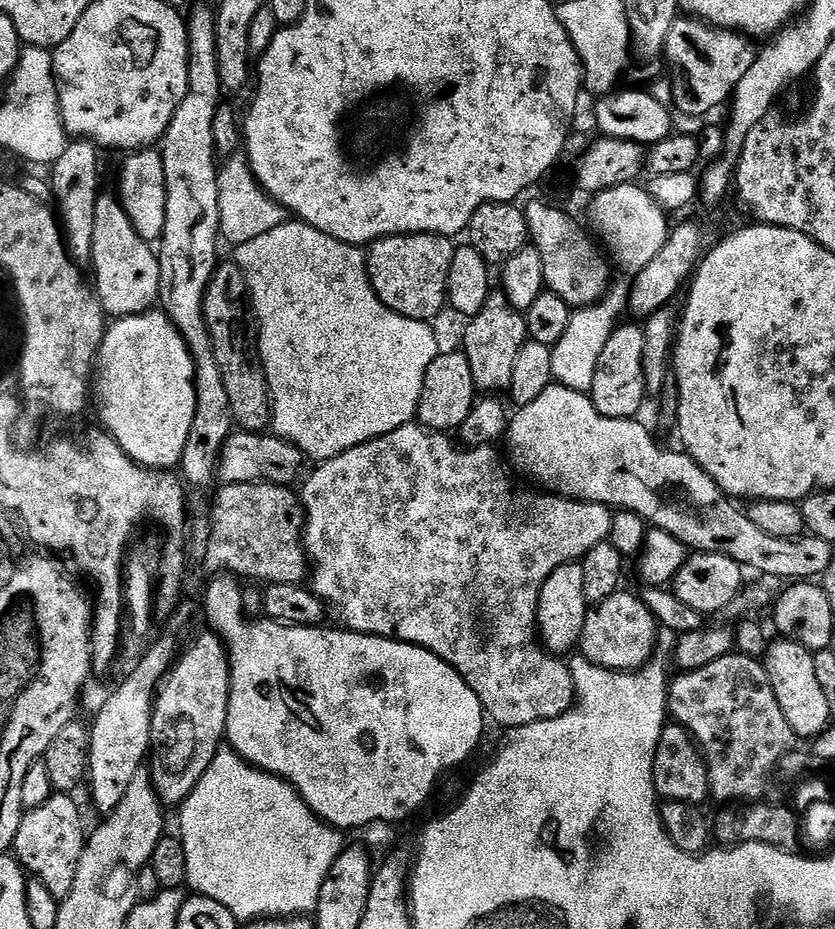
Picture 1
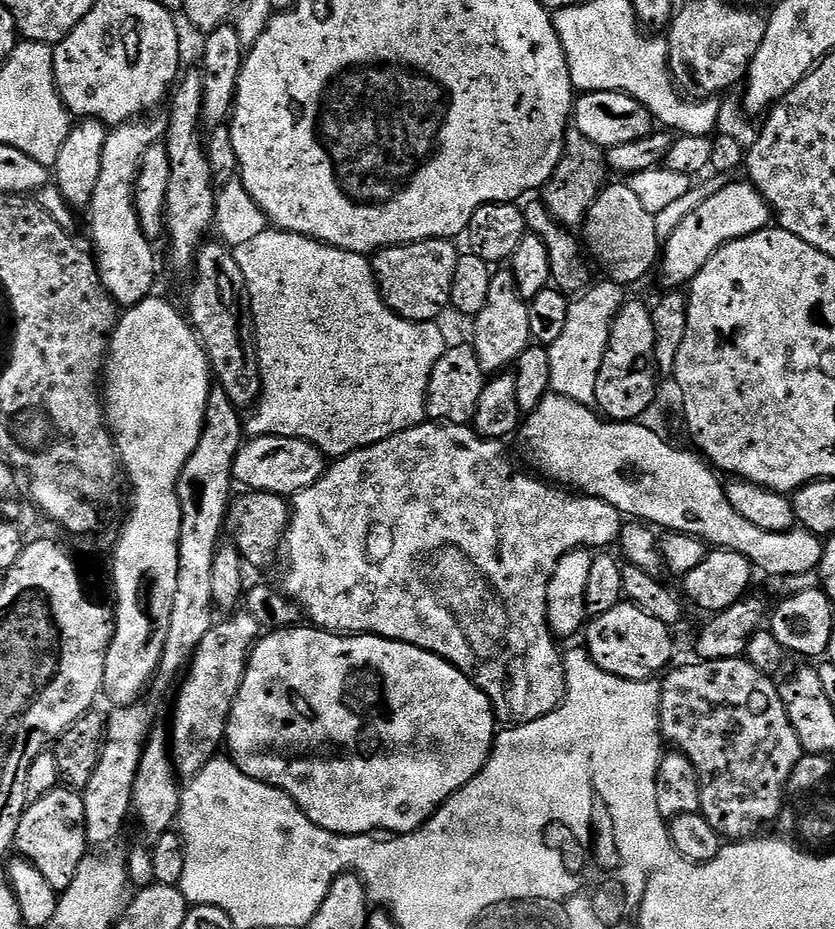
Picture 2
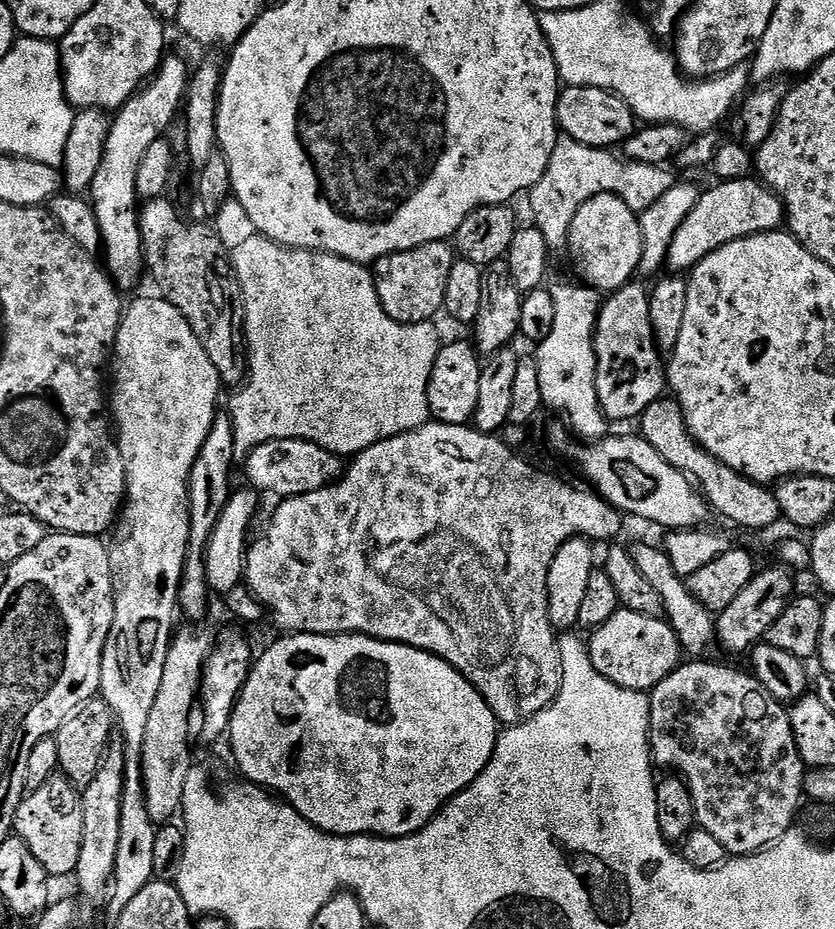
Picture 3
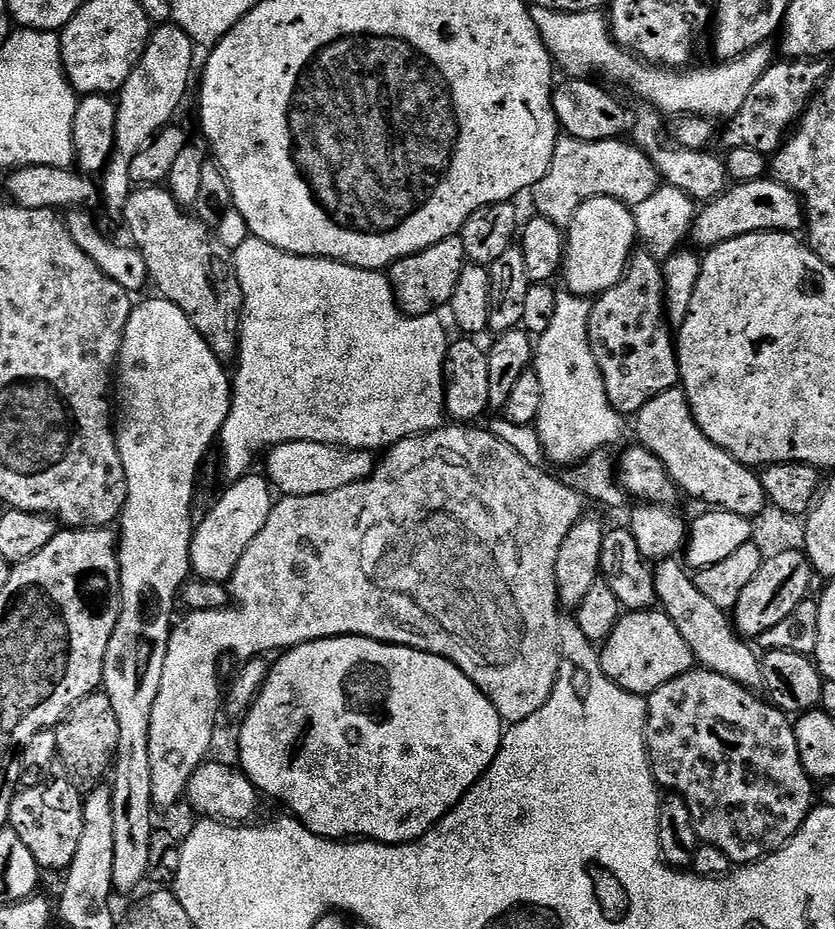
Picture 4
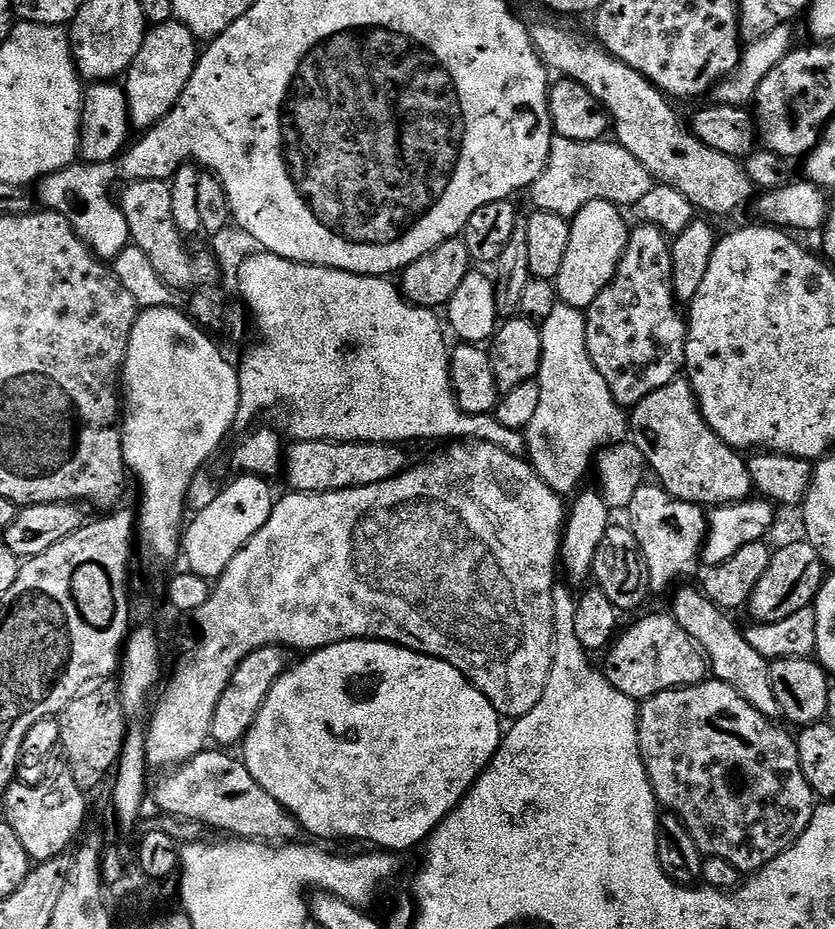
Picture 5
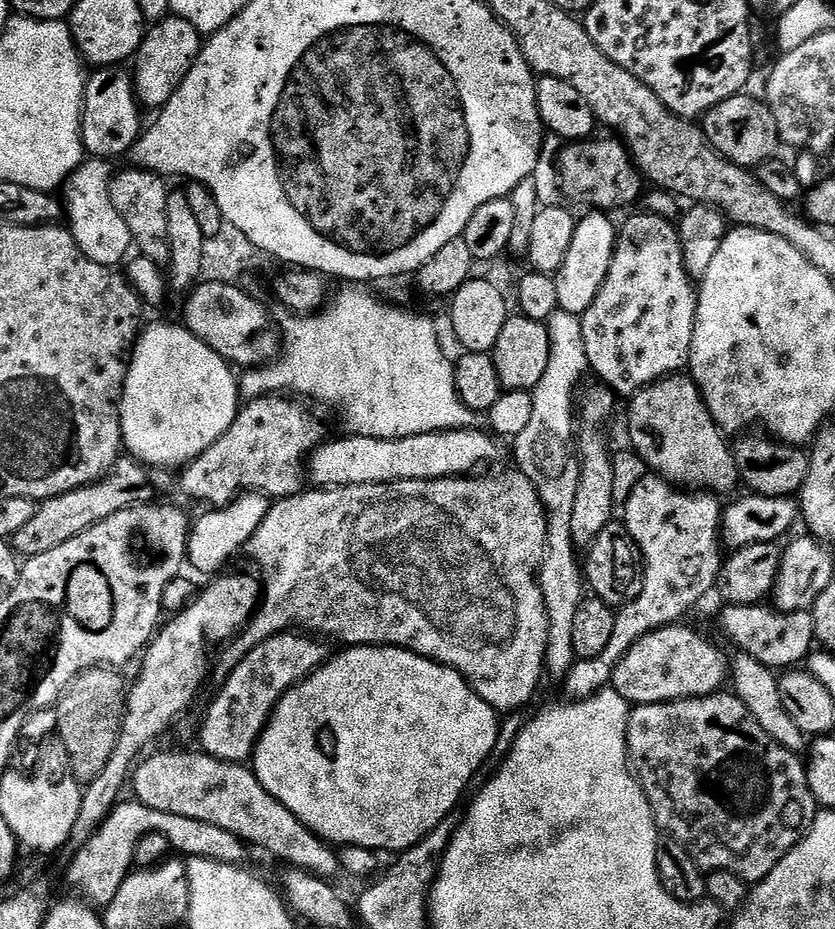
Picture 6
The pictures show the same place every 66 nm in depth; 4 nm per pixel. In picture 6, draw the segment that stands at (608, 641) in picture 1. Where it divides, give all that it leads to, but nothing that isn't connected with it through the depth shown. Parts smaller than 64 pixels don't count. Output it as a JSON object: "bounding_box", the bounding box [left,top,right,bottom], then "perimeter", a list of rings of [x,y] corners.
{"bounding_box":[611,623,730,705],"perimeter":[[[679,623],[658,628],[638,638],[634,646],[618,662],[612,675],[611,688],[629,705],[661,704],[671,700],[688,700],[710,696],[721,691],[730,676],[730,664],[704,636]]]}

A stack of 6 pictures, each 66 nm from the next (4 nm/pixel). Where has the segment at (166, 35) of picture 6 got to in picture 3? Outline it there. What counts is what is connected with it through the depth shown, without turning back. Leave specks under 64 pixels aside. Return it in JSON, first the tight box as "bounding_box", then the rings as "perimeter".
{"bounding_box":[90,54,190,290],"perimeter":[[[172,54],[165,55],[154,75],[111,117],[112,125],[110,126],[110,134],[106,138],[106,150],[102,154],[98,174],[94,174],[94,182],[90,189],[90,203],[100,227],[103,263],[106,265],[108,275],[115,280],[116,287],[121,290],[134,287],[139,282],[140,275],[145,275],[146,272],[144,243],[140,233],[140,213],[136,195],[138,166],[142,162],[142,154],[146,154],[146,150],[150,150],[150,146],[154,146],[154,142],[165,135],[164,131],[175,120],[177,123],[186,99],[189,79],[190,64],[188,68],[187,62],[182,57],[172,56]]]}

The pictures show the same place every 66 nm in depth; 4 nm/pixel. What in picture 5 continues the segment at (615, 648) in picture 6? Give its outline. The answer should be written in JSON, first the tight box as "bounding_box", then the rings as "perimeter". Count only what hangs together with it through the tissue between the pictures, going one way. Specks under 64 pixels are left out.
{"bounding_box":[626,483,708,593],"perimeter":[[[645,483],[637,490],[626,516],[632,519],[630,527],[638,538],[638,546],[648,567],[649,589],[656,593],[664,592],[668,587],[671,589],[680,582],[675,580],[697,571],[698,565],[694,562],[694,556],[702,556],[704,537],[708,535],[708,517],[701,505],[682,502],[655,483],[652,484]]]}

